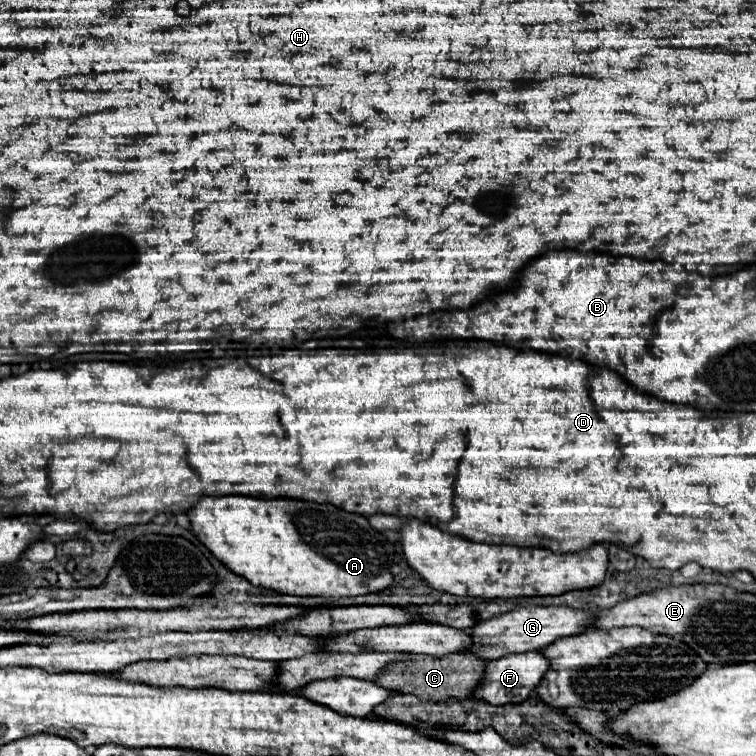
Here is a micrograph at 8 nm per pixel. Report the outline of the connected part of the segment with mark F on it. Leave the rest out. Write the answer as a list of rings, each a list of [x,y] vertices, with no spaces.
[[[540,652],[502,656],[502,658],[490,662],[490,666],[486,668],[486,682],[482,682],[482,688],[474,690],[474,698],[486,700],[496,706],[524,702],[528,698],[528,694],[538,686],[538,682],[546,674],[546,670],[548,670],[548,660]]]

